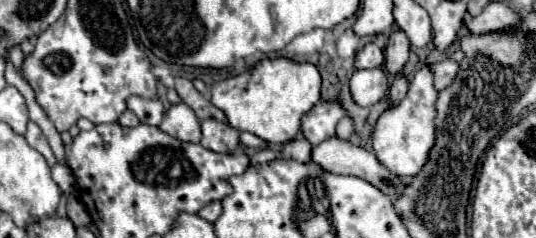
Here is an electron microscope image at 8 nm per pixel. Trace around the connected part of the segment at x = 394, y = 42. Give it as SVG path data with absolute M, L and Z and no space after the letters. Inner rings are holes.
M397 30L395 34L391 34L389 44L385 48L385 64L383 66L389 74L399 76L399 74L403 74L403 66L405 66L407 58L409 58L409 40L401 30Z

